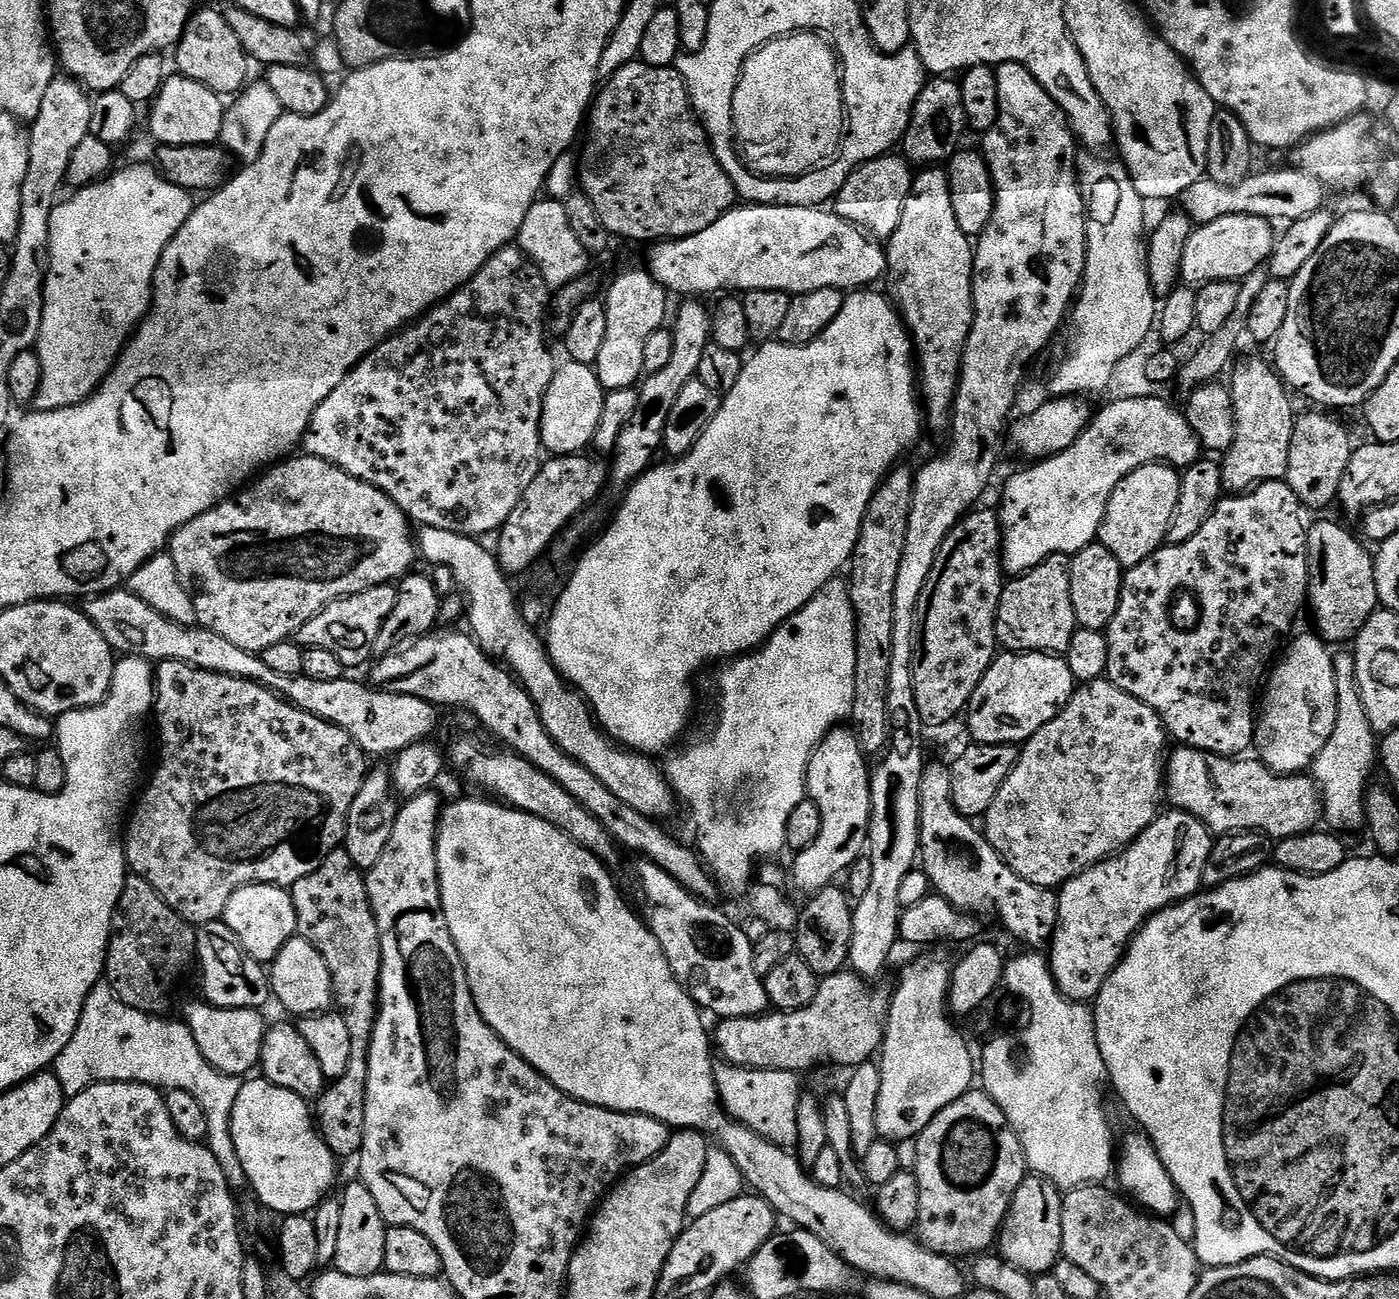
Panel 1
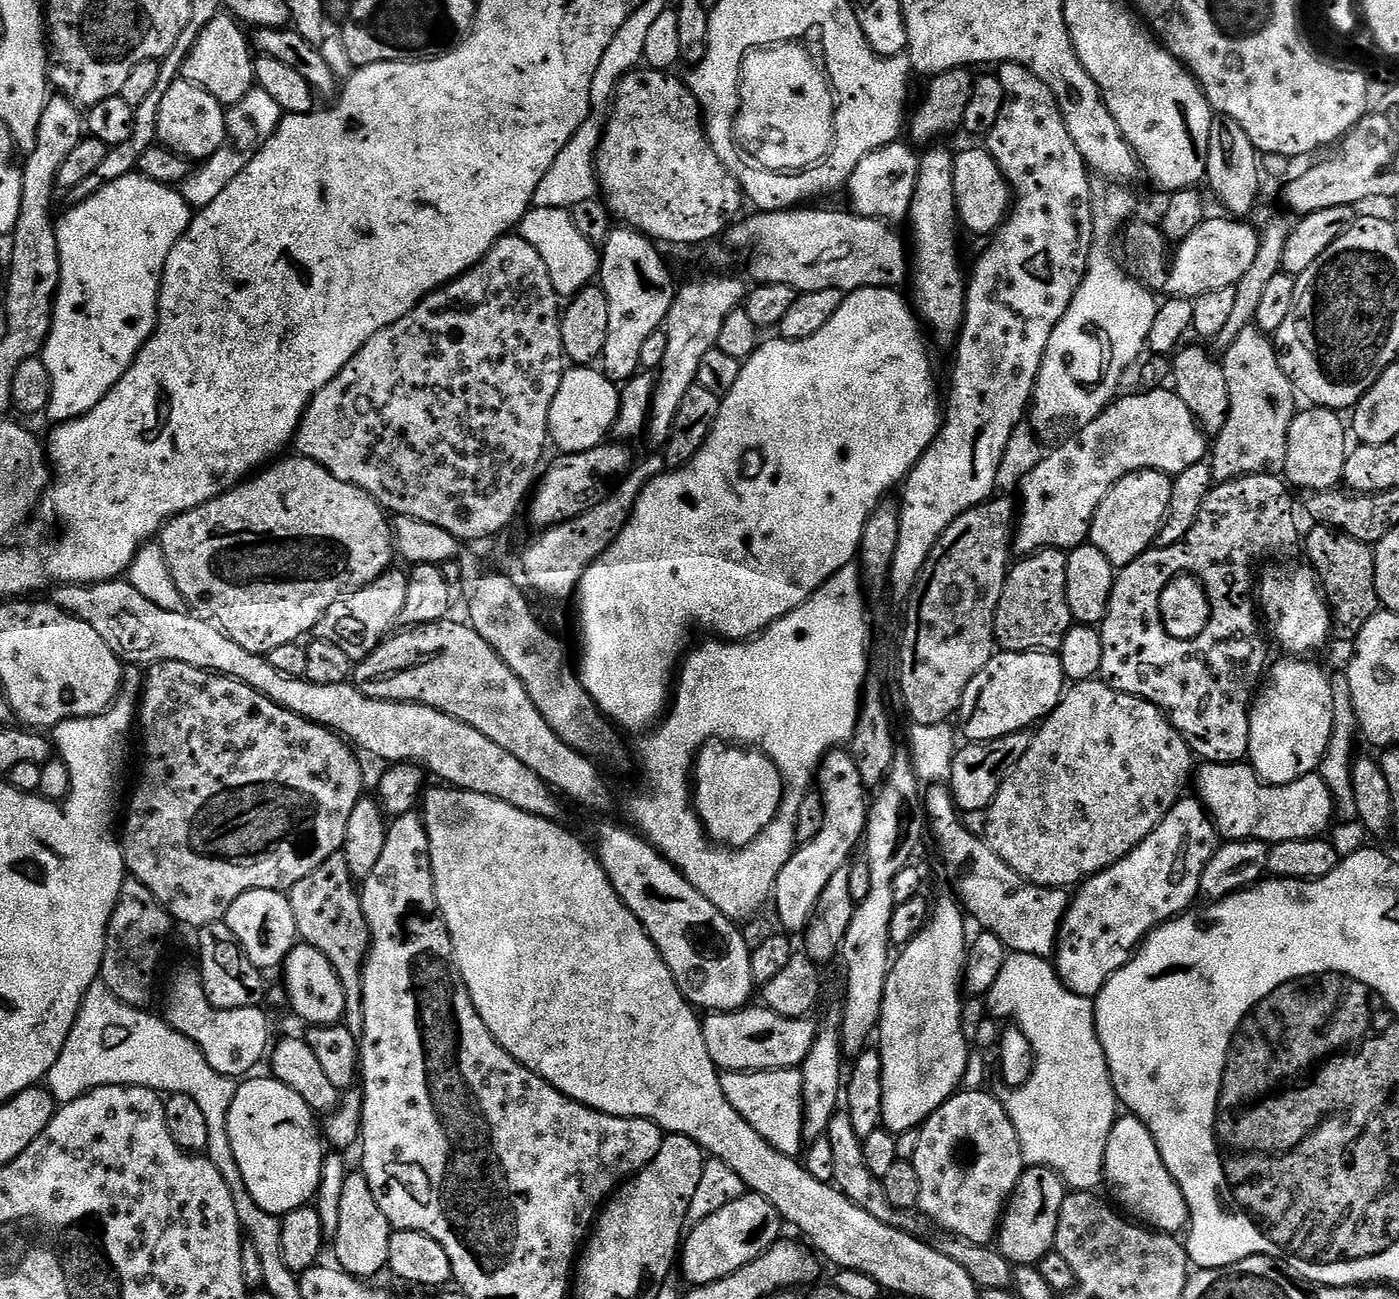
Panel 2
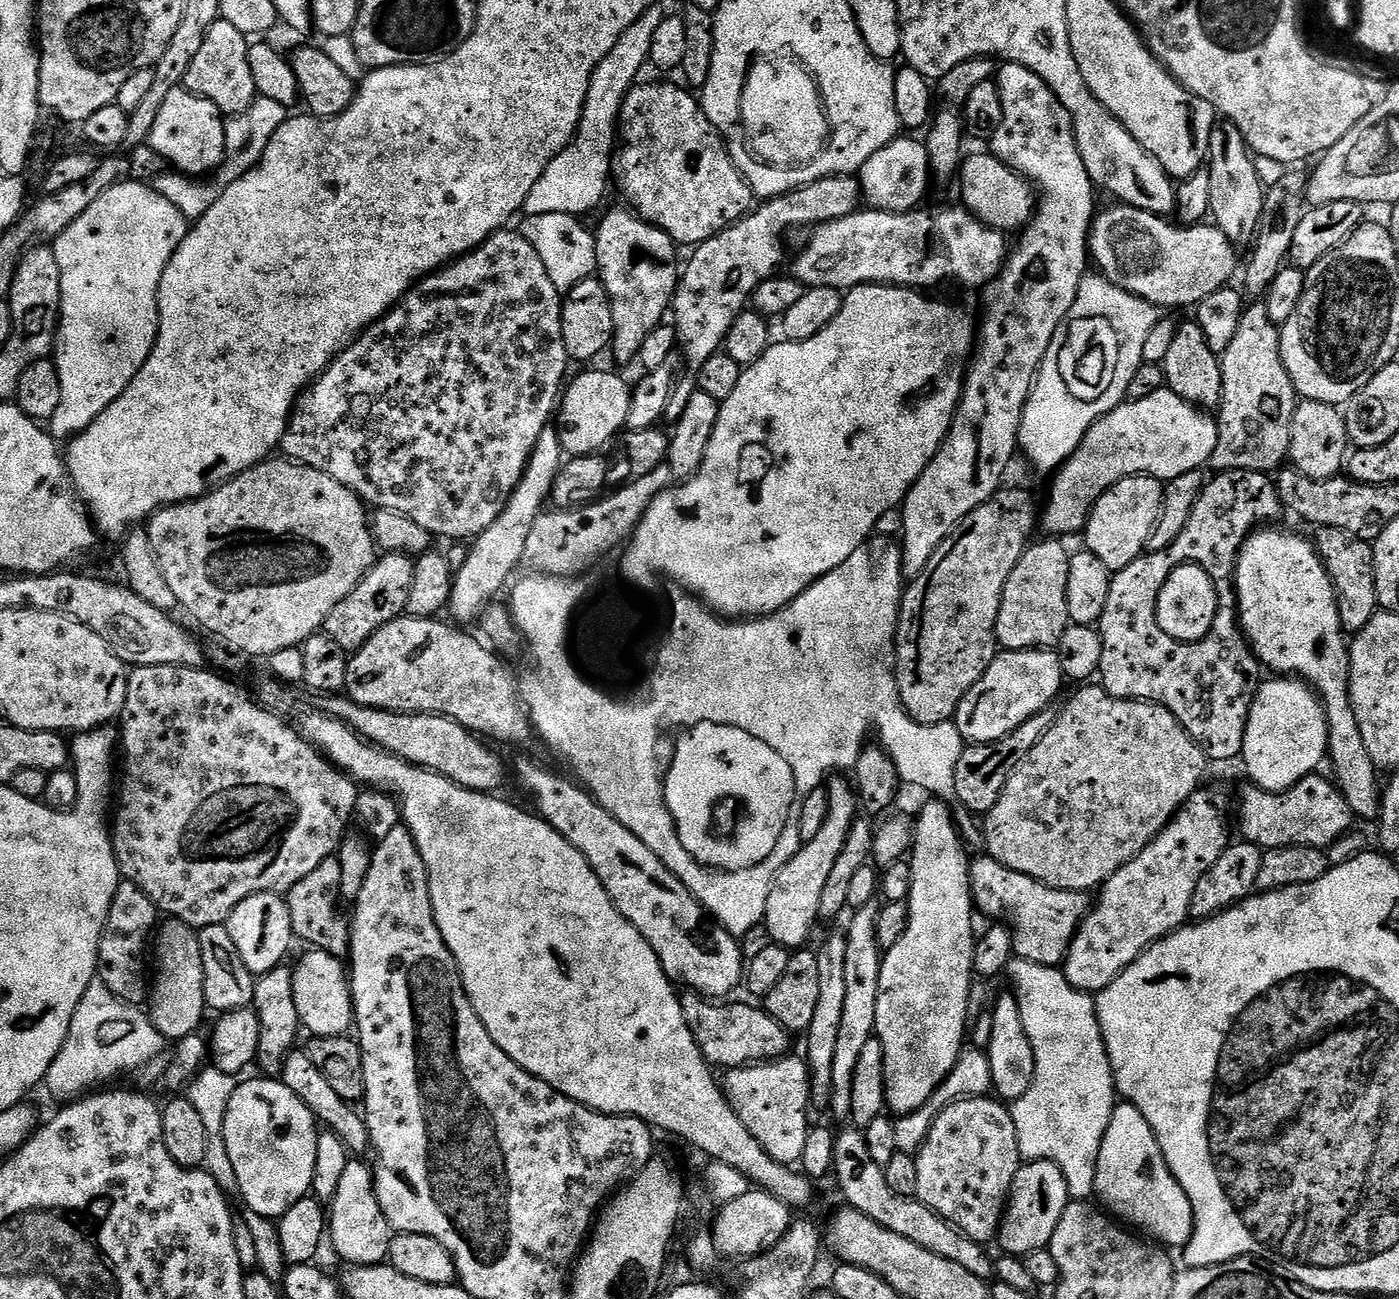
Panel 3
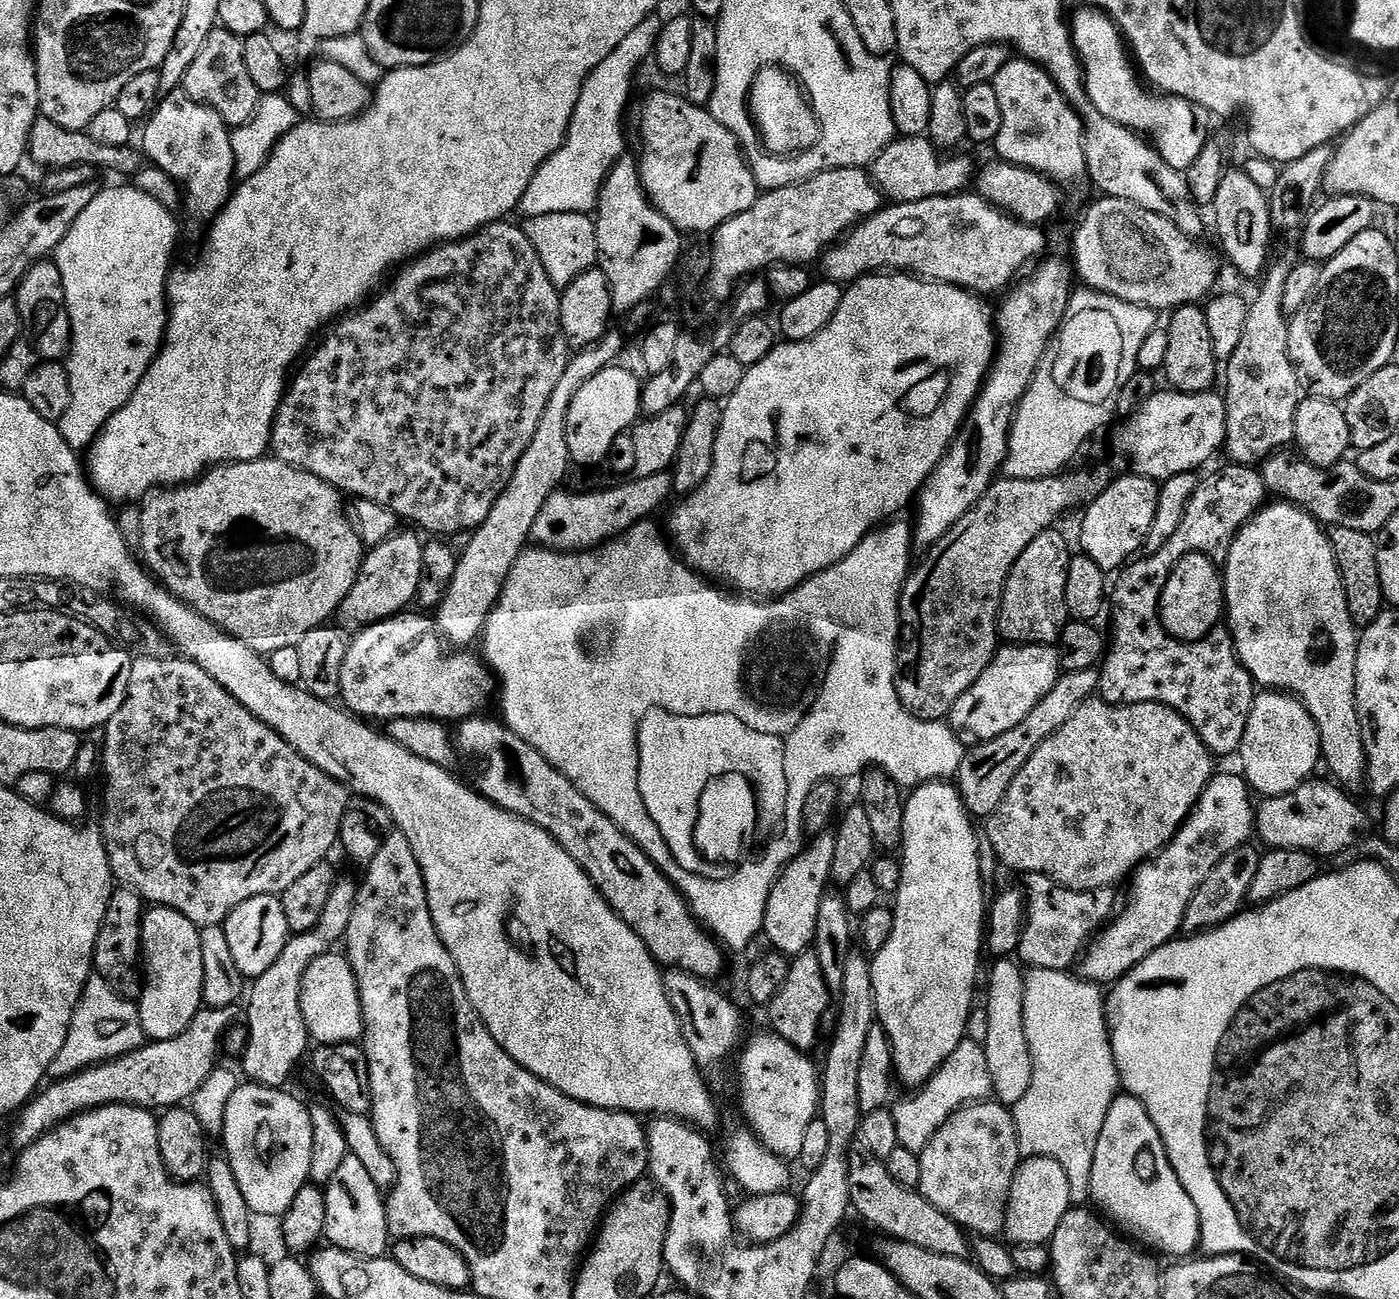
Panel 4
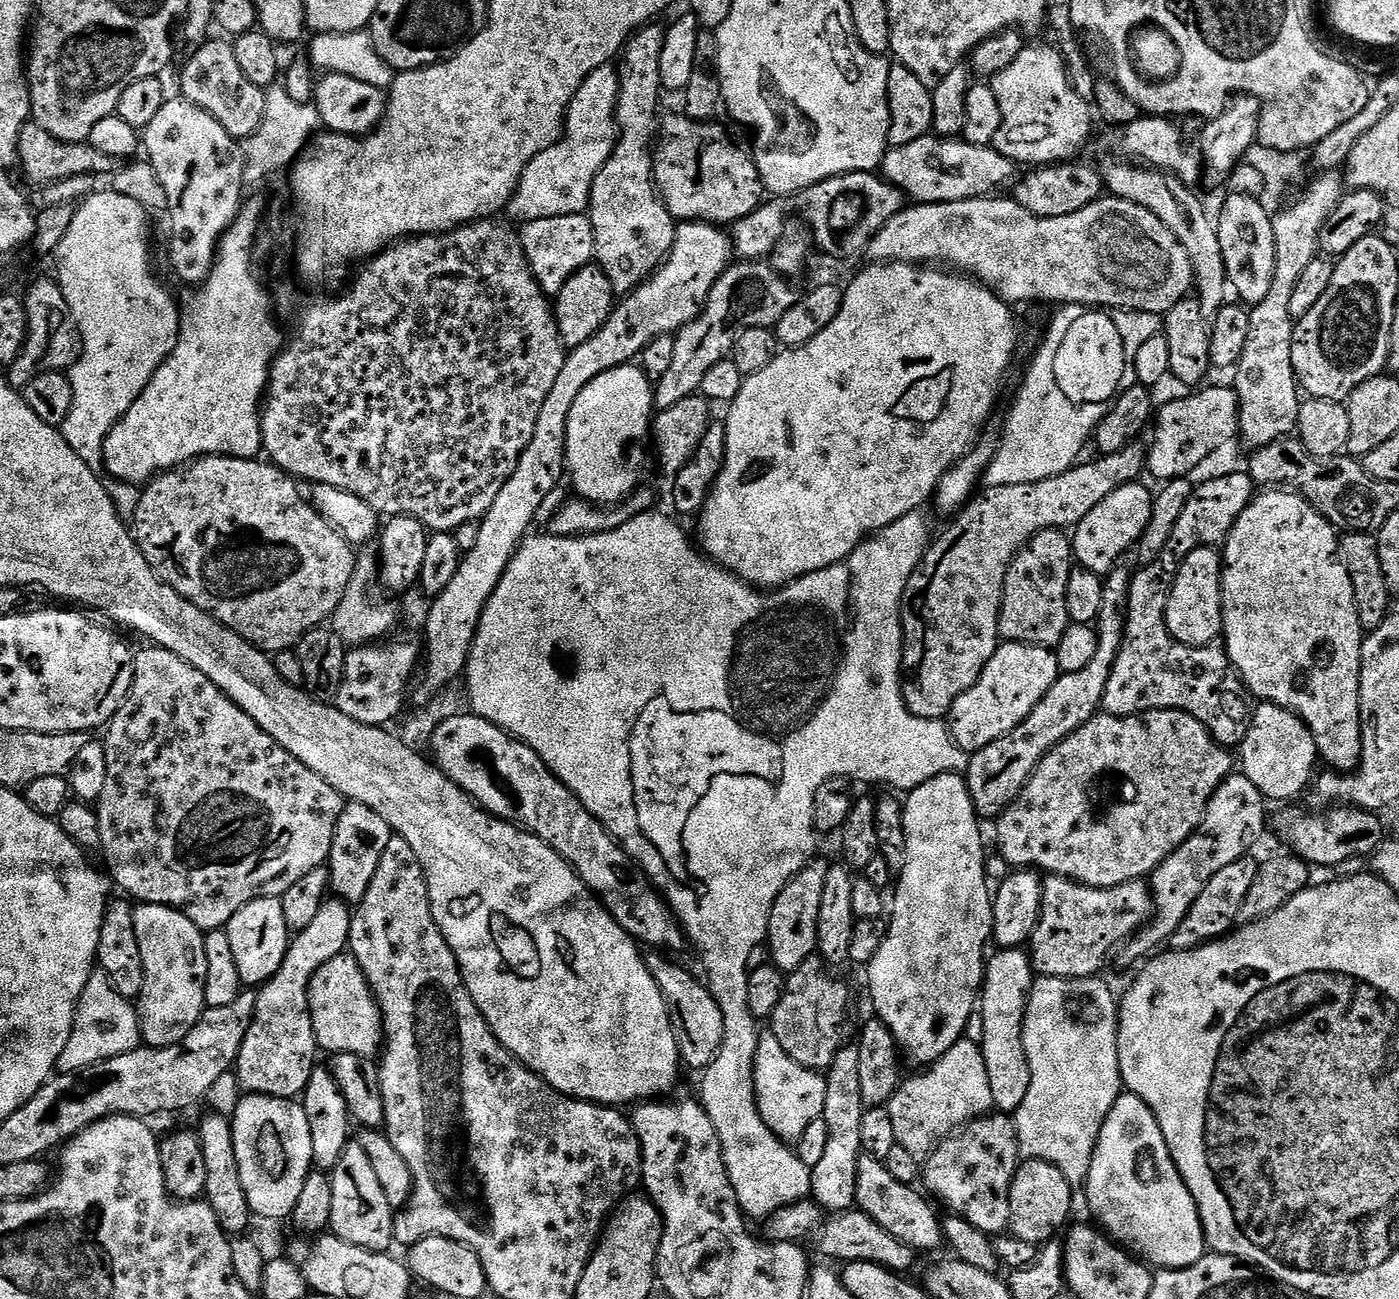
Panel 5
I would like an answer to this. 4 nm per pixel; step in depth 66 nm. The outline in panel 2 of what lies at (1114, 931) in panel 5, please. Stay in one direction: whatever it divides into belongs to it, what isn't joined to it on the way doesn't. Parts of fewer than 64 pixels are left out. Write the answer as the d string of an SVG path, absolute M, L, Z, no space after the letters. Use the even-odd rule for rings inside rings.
M933 784L923 793L922 812L926 817L926 828L932 831L944 876L952 883L955 899L967 913L980 923L985 932L994 934L1003 942L1009 953L1021 952L1045 958L1056 950L1056 939L1060 924L1068 912L1070 896L1062 888L1043 888L1022 878L988 844L963 824L962 813L952 797L951 787Z

